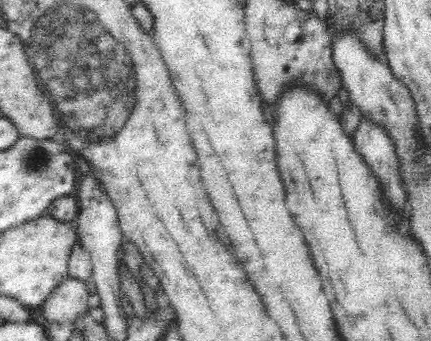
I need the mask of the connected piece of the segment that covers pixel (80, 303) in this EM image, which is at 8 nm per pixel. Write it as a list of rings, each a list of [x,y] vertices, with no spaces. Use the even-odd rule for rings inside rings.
[[[69,276],[64,278],[42,304],[46,325],[53,322],[75,324],[80,313],[88,310],[88,293],[85,282]]]

